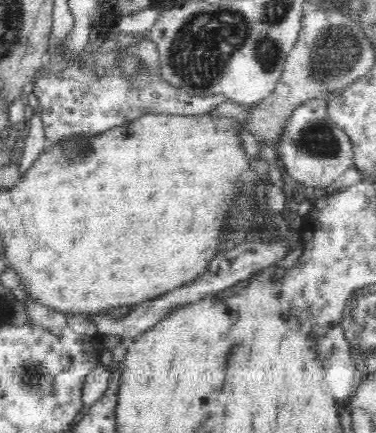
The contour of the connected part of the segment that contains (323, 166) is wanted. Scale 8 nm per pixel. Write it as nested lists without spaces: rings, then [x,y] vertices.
[[[310,99],[294,110],[274,150],[298,185],[327,187],[354,165],[354,144],[328,116],[327,100]]]

